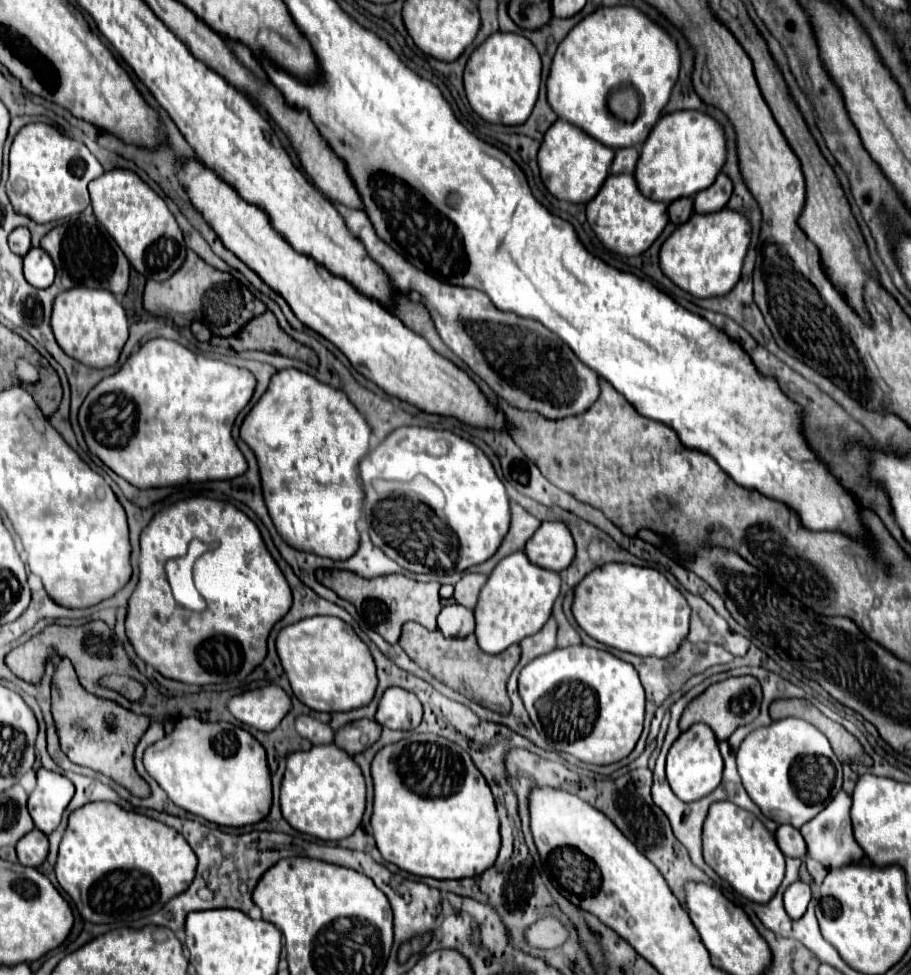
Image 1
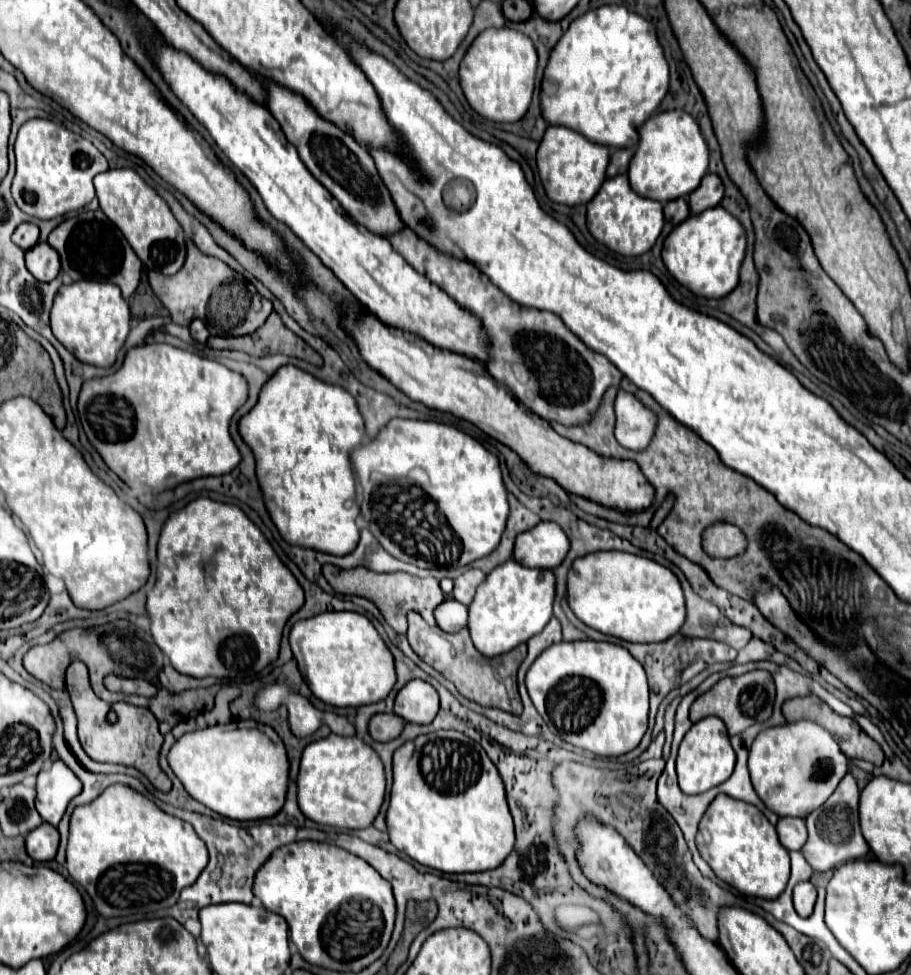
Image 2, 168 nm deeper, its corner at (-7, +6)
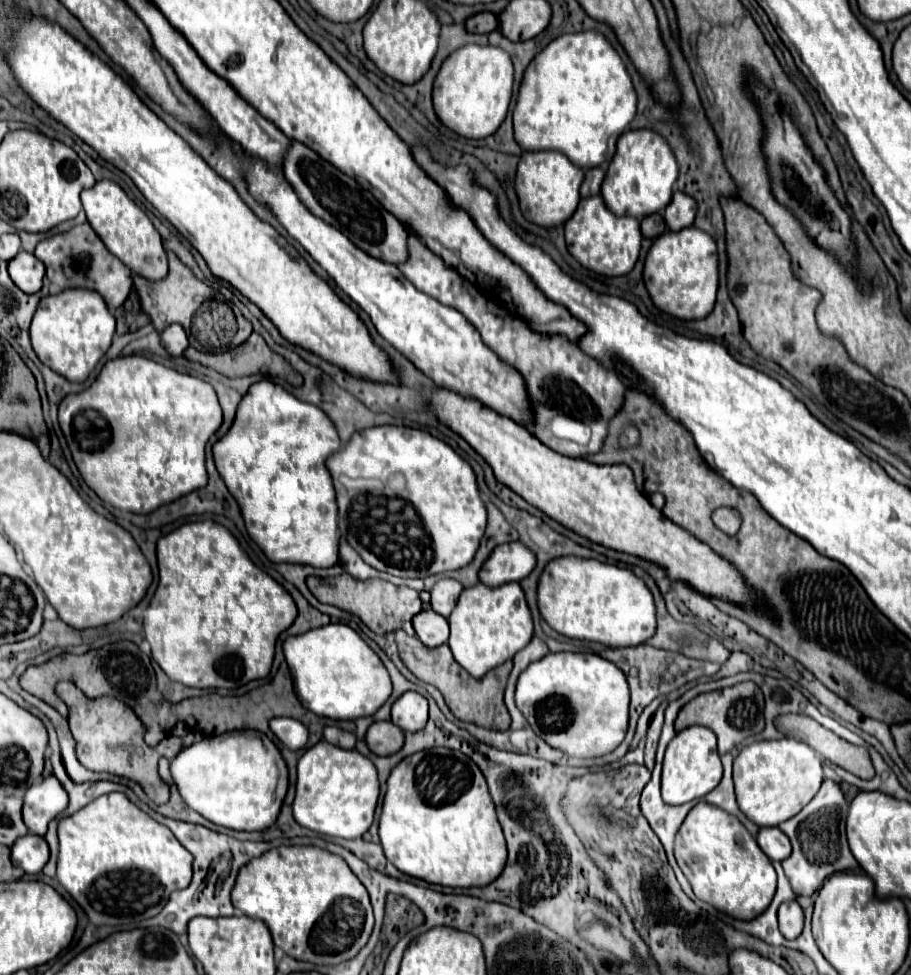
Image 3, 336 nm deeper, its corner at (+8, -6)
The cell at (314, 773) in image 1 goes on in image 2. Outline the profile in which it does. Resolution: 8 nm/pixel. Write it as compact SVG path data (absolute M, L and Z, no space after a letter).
M330 733L304 749L298 775L298 805L308 819L342 829L370 827L380 813L384 793L384 765L378 753L362 739Z

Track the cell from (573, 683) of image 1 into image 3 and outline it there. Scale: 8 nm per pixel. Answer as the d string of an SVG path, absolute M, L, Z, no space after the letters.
M549 653L531 663L519 675L515 703L547 745L571 757L603 757L615 751L629 727L625 673L595 653Z

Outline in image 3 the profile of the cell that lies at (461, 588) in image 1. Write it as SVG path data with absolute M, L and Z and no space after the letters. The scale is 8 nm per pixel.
M441 579L435 583L435 587L431 589L431 607L443 615L449 617L451 611L457 605L457 599L463 591L463 585L457 583L455 579Z

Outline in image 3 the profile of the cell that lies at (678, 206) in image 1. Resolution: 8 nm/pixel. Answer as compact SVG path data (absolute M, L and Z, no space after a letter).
M659 213L647 215L647 217L641 221L641 233L643 233L643 237L647 237L647 239L659 237L665 229L667 229L665 219L663 219Z

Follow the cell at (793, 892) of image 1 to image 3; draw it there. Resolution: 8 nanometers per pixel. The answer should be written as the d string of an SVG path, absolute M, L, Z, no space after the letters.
M785 901L779 907L779 929L787 939L795 939L803 931L803 909L797 901Z

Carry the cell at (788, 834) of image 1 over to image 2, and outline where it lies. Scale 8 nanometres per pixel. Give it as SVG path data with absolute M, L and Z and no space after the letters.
M780 817L778 825L776 825L780 843L788 849L788 851L800 851L806 843L806 823L800 817Z

